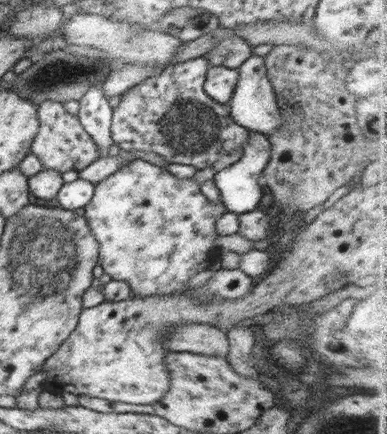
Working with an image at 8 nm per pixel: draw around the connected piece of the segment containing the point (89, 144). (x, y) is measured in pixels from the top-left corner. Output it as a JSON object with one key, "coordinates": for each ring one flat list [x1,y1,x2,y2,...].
{"coordinates":[[43,101,38,105,38,119,40,127,32,140,30,150,37,155,37,158,40,158,44,169,56,170,61,173,69,172,69,170,79,172,100,158,101,153,97,143,83,128,77,114,74,111,68,111,61,102]]}

